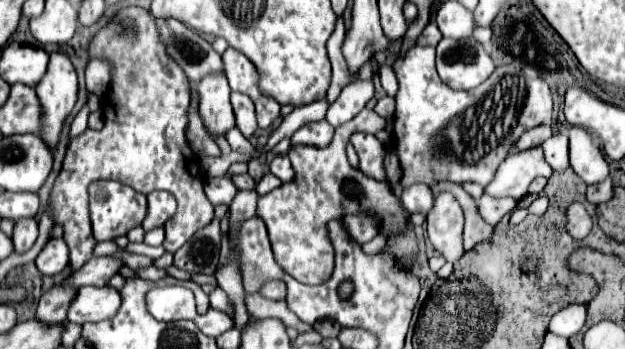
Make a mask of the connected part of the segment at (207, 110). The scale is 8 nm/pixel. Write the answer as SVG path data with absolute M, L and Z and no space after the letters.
M212 73L204 77L196 91L200 93L200 115L204 127L214 137L224 137L228 129L232 129L234 113L230 105L230 87L224 73Z

